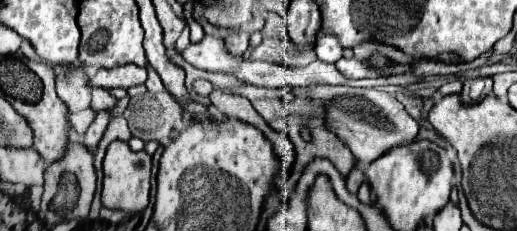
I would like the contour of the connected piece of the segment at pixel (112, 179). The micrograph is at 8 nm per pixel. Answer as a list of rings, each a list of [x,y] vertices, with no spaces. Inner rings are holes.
[[[114,141],[110,143],[104,157],[104,189],[102,189],[102,205],[108,209],[120,209],[128,215],[136,215],[144,211],[150,203],[150,171],[152,157],[144,151],[134,153],[128,143]]]

